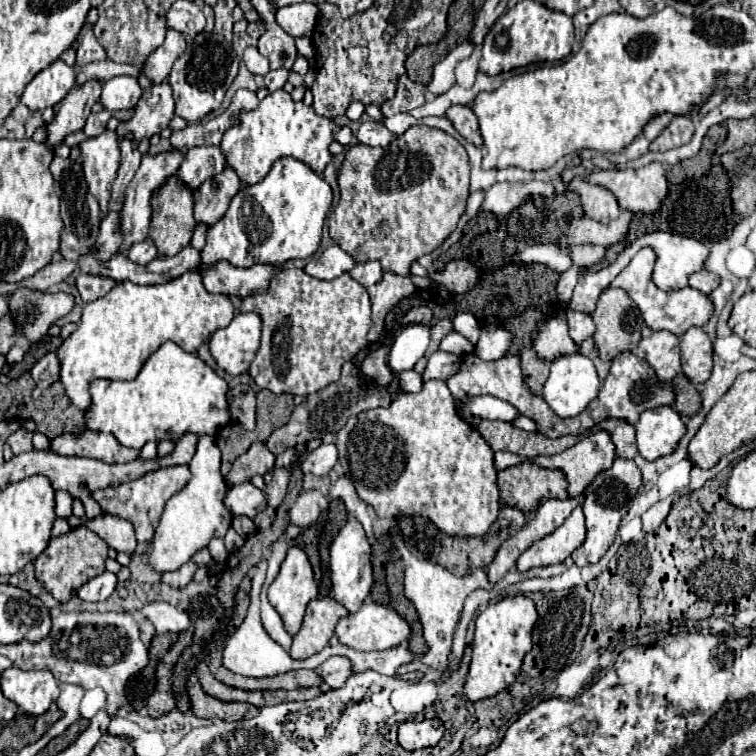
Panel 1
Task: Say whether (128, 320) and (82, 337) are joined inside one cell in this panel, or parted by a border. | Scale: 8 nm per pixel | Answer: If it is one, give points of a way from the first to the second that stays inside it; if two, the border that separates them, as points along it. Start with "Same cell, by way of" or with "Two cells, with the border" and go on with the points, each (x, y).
Same cell, by way of (106, 337)

